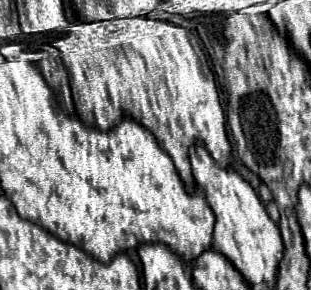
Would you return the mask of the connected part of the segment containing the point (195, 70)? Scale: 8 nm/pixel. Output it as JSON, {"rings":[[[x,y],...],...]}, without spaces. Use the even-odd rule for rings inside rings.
{"rings":[[[124,18],[124,20],[104,20],[104,22],[80,22],[80,24],[68,24],[64,30],[60,30],[60,34],[52,34],[52,46],[60,50],[62,62],[68,70],[68,78],[70,78],[70,88],[72,88],[72,98],[74,98],[74,106],[78,112],[78,118],[92,128],[110,128],[114,122],[118,122],[122,116],[130,116],[132,120],[140,122],[142,126],[146,126],[154,136],[158,146],[174,160],[176,170],[180,174],[180,178],[186,182],[186,188],[190,190],[190,186],[194,184],[194,178],[190,174],[190,160],[188,160],[188,146],[190,144],[204,144],[204,148],[212,154],[212,158],[220,164],[220,166],[230,166],[230,142],[226,138],[226,128],[224,128],[224,112],[220,106],[220,98],[218,98],[218,90],[214,84],[214,76],[208,64],[208,58],[204,56],[198,40],[194,38],[194,34],[182,26],[174,26],[170,22],[164,20],[150,20],[150,18]]]}

